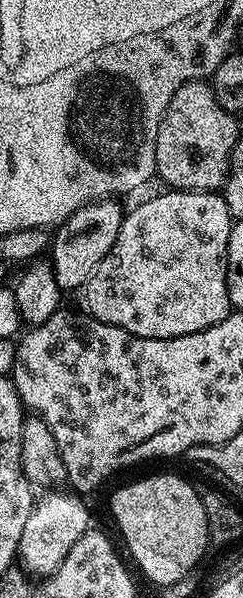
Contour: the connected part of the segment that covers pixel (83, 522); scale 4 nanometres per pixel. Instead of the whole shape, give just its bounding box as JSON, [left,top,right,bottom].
[19,490,90,578]

